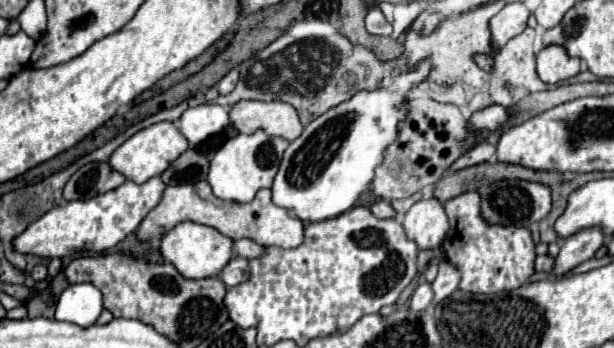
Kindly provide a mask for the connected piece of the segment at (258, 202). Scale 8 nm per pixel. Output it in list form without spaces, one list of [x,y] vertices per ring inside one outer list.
[[[197,181],[195,185],[175,185],[167,187],[159,205],[151,209],[151,213],[141,221],[137,235],[139,239],[153,239],[161,237],[165,231],[173,229],[181,221],[195,221],[201,225],[215,227],[219,233],[231,239],[253,239],[259,245],[275,245],[275,247],[297,247],[303,241],[303,223],[299,219],[289,217],[289,213],[283,207],[273,205],[271,201],[271,191],[261,189],[251,203],[235,203],[235,201],[223,201],[217,199],[211,193],[211,187],[207,181]]]

